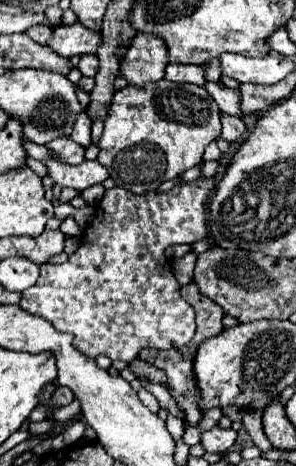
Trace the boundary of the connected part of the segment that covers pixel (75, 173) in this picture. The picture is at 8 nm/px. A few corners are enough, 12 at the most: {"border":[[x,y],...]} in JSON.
{"border":[[45,160],[55,190],[63,186],[83,192],[107,180],[97,162],[77,166]]}

